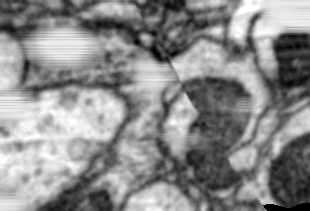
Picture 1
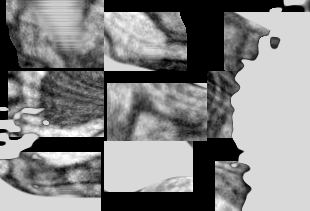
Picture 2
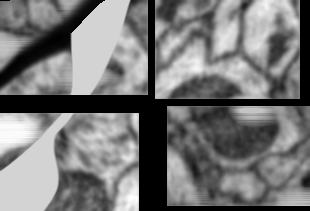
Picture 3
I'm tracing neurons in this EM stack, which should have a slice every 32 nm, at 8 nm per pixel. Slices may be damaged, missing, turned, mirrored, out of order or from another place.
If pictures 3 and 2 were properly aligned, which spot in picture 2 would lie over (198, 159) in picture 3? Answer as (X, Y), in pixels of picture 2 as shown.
(224, 110)

